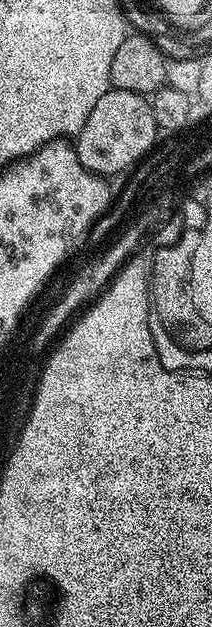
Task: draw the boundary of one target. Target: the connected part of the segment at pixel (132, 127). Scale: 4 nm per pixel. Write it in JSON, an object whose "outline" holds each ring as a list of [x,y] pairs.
{"outline":[[[110,88],[102,99],[98,99],[98,103],[94,103],[94,111],[90,111],[86,123],[82,123],[82,131],[74,138],[74,148],[86,171],[99,173],[108,179],[111,173],[131,170],[142,162],[153,152],[156,136],[158,130],[151,100],[142,93]]]}

